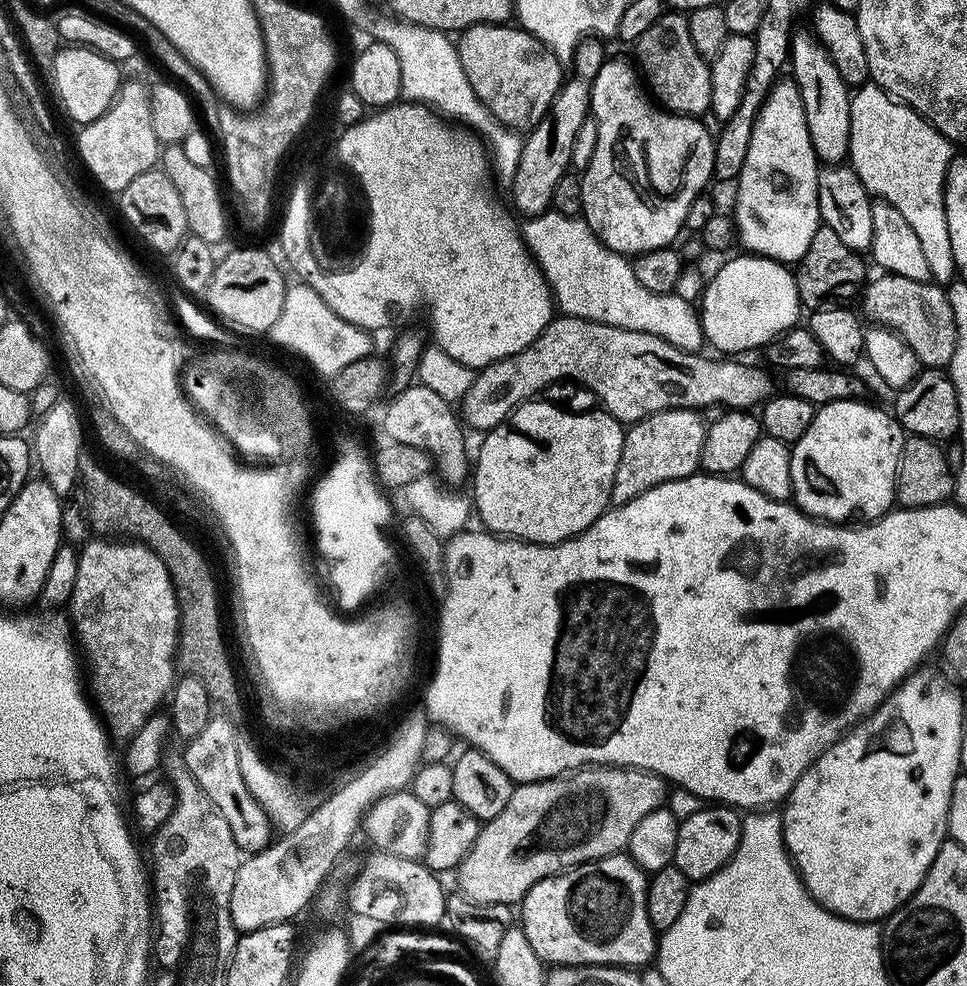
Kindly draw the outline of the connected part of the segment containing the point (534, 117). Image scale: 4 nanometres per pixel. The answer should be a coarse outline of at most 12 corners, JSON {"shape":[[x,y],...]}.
{"shape":[[507,23],[458,36],[474,94],[517,134],[542,122],[561,57]]}

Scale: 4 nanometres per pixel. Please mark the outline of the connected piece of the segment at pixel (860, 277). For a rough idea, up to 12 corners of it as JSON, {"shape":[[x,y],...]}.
{"shape":[[821,227],[794,275],[801,305],[861,295],[865,257]]}

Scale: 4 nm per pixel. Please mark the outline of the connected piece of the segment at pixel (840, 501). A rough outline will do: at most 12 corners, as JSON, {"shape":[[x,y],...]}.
{"shape":[[857,398],[791,445],[792,500],[825,522],[893,511],[906,433]]}

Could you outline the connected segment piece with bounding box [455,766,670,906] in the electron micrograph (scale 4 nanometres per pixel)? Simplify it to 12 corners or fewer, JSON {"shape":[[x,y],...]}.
{"shape":[[585,766],[517,783],[455,873],[515,905],[523,876],[624,852],[664,777]]}

